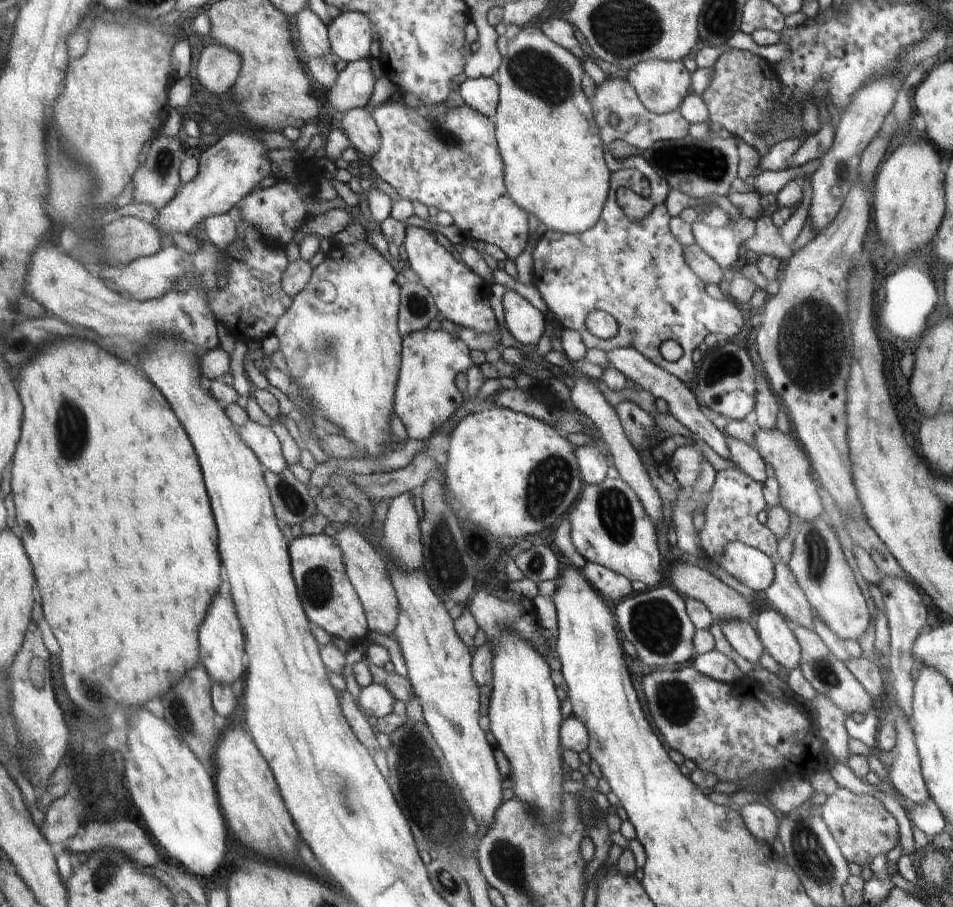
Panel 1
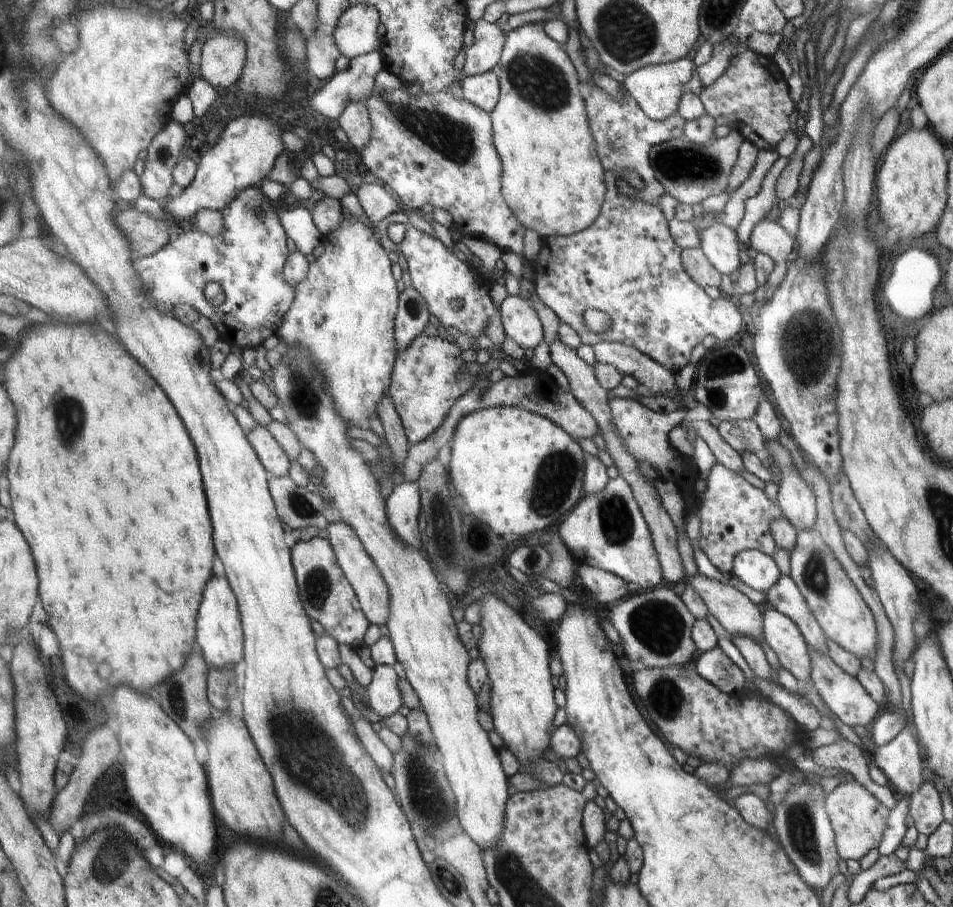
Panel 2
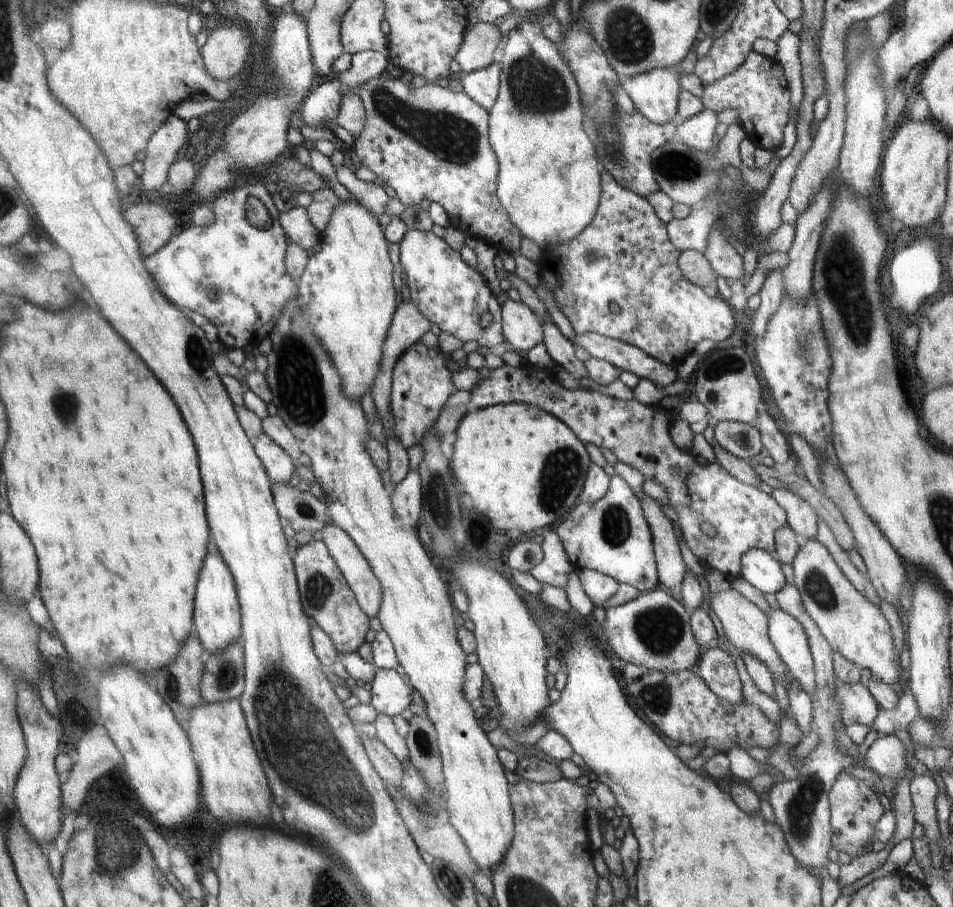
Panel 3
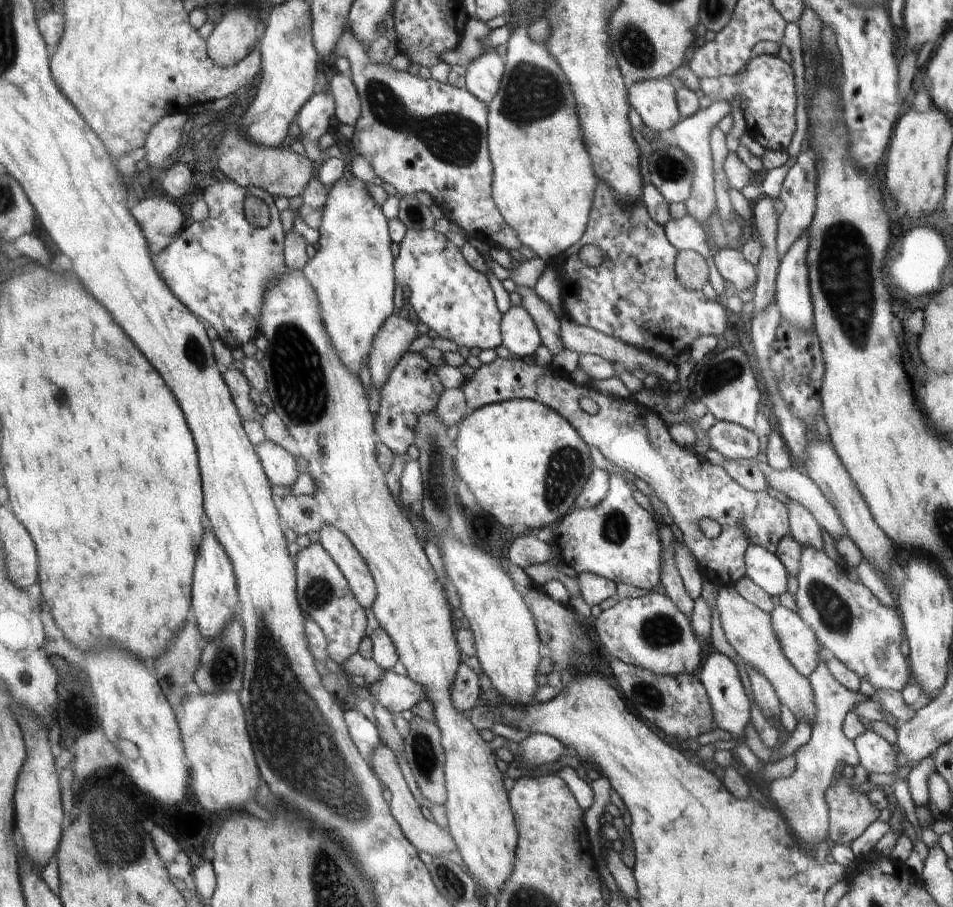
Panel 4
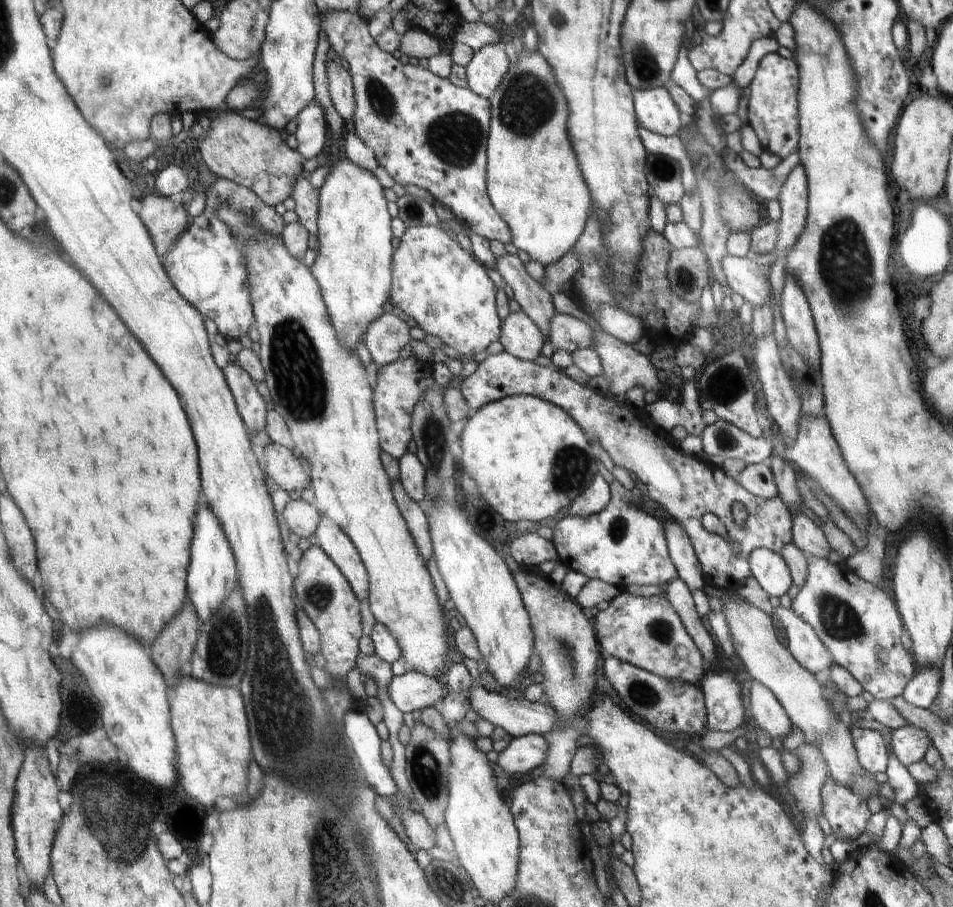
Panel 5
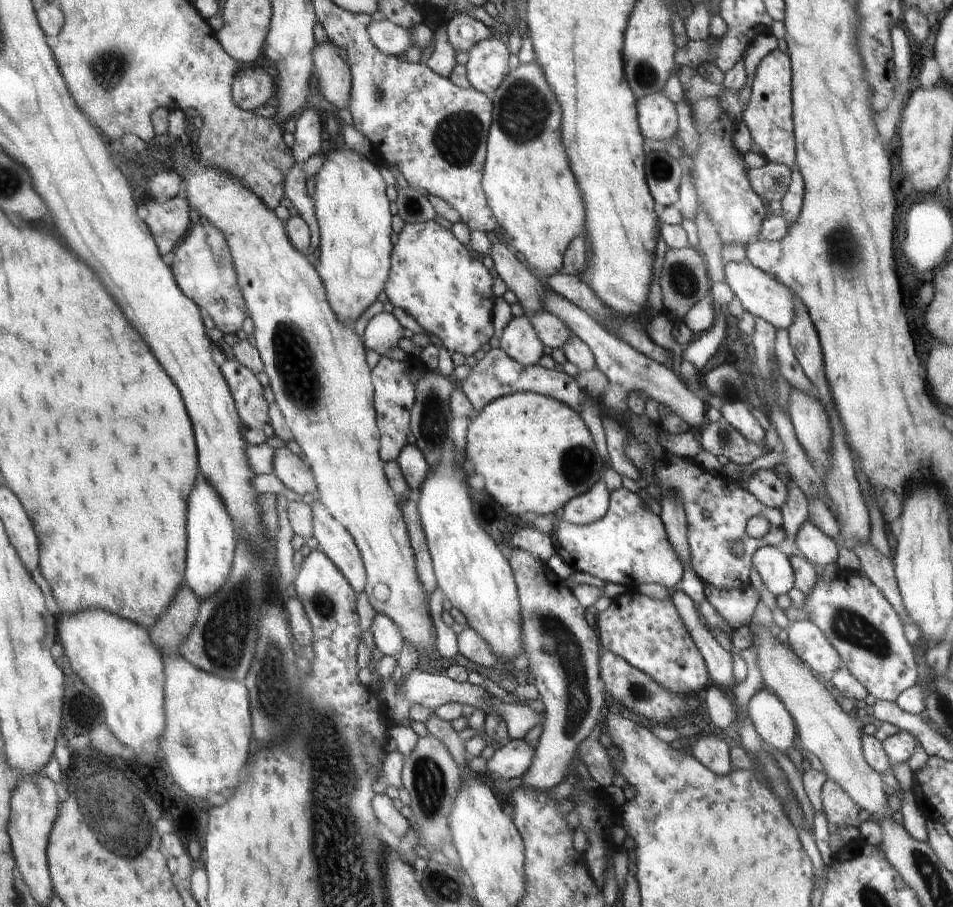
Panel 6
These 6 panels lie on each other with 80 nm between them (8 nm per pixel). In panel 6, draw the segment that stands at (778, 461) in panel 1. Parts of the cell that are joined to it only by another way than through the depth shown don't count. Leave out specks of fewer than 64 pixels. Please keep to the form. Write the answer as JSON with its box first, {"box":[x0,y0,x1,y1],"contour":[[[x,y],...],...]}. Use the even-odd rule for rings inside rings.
{"box":[794,519,839,573],"contour":[[[808,519],[798,527],[794,547],[800,555],[804,555],[815,564],[818,573],[822,572],[825,566],[837,562],[839,546],[836,546],[834,539]]]}

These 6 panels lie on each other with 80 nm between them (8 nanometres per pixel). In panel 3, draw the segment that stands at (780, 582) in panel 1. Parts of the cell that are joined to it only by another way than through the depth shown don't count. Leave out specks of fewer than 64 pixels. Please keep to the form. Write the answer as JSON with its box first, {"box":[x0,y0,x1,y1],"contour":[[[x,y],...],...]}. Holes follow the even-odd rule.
{"box":[768,582,856,875],"contour":[[[786,582],[786,586],[780,590],[778,593],[774,593],[776,600],[778,601],[779,608],[783,611],[794,615],[794,618],[801,622],[801,625],[805,627],[808,634],[810,648],[813,653],[813,661],[816,663],[816,681],[817,685],[815,691],[810,697],[812,698],[811,703],[813,704],[811,721],[811,730],[818,734],[820,737],[820,744],[816,750],[808,756],[809,762],[802,768],[798,768],[799,774],[795,780],[784,780],[782,784],[774,784],[771,788],[771,792],[768,794],[768,802],[772,806],[775,814],[776,824],[783,830],[785,834],[785,841],[789,844],[792,854],[800,860],[803,867],[808,868],[810,872],[814,875],[820,875],[820,871],[827,868],[828,862],[828,852],[830,852],[831,846],[831,816],[829,811],[829,792],[832,788],[833,782],[837,779],[838,774],[840,774],[844,768],[848,766],[856,766],[856,762],[848,757],[842,756],[837,752],[836,749],[836,732],[834,729],[834,722],[841,723],[841,718],[839,715],[839,704],[837,697],[835,696],[835,678],[833,672],[833,652],[825,636],[820,632],[818,625],[815,620],[810,618],[810,615],[806,612],[800,591],[796,588],[796,585],[789,584]]]}

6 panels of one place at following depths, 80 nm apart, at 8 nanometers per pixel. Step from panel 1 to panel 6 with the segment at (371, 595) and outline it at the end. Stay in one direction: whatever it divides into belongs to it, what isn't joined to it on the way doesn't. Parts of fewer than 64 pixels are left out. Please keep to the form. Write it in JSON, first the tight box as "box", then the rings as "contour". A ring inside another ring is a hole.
{"box":[310,497,367,593],"contour":[[[316,497],[310,504],[314,514],[313,536],[324,552],[359,593],[365,590],[367,574],[360,548],[347,528],[329,513]]]}

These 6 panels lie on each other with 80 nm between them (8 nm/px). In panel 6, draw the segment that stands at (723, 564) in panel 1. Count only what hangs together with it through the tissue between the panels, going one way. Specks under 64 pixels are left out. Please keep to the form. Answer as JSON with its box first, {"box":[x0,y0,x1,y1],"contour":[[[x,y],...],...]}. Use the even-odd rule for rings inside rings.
{"box":[753,544,796,596],"contour":[[[766,544],[758,549],[753,563],[763,587],[774,596],[786,594],[794,587],[796,576],[792,563],[775,545]]]}

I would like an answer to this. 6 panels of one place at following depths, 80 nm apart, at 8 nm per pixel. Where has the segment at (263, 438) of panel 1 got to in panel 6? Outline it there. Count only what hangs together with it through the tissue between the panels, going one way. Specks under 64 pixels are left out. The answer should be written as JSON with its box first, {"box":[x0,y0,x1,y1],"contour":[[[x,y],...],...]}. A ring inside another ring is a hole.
{"box":[273,447,316,497],"contour":[[[288,447],[274,450],[273,473],[276,478],[300,497],[308,492],[314,493],[316,485],[310,467]]]}

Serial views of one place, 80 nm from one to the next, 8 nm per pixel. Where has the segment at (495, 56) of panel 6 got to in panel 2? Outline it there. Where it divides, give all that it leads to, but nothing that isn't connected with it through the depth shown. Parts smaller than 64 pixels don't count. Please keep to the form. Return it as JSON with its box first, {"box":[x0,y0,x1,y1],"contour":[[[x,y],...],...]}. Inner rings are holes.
{"box":[460,71,500,114],"contour":[[[491,71],[464,77],[460,83],[464,99],[490,114],[500,102],[500,79]]]}

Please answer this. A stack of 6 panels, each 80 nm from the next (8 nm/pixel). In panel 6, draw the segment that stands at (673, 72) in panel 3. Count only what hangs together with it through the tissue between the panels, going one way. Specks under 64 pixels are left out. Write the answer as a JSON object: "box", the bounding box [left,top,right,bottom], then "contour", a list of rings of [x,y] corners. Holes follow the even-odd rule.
{"box":[636,91,678,141],"contour":[[[662,91],[647,94],[636,101],[641,133],[646,141],[662,141],[676,137],[678,112]]]}

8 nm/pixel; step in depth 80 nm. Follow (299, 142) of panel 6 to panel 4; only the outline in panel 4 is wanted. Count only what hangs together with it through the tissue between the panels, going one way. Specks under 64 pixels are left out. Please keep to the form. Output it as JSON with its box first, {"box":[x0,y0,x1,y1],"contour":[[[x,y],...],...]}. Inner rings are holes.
{"box":[297,90,335,160],"contour":[[[330,90],[314,94],[309,103],[298,114],[297,122],[300,129],[299,142],[304,146],[306,157],[318,160],[322,155],[318,142],[328,132],[330,119],[335,116],[334,98]]]}

